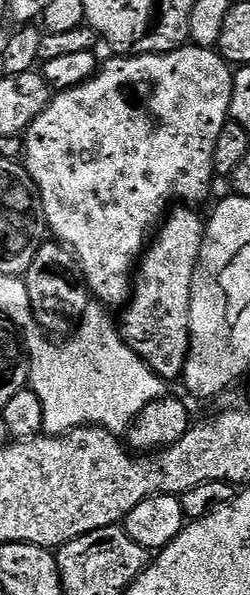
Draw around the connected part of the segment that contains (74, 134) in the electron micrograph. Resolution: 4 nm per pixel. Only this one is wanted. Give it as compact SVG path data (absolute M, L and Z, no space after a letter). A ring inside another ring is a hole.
M183 46L174 52L153 52L147 56L118 54L110 59L114 60L108 61L107 64L105 61L83 84L77 84L75 88L63 88L57 94L51 95L49 106L26 127L24 163L28 174L40 190L47 229L52 233L55 241L65 244L78 259L78 266L82 269L82 279L90 289L91 297L103 306L111 306L110 304L122 306L130 299L132 273L167 209L175 202L206 200L210 195L210 180L214 177L212 150L216 150L216 138L220 135L220 130L224 130L226 121L230 119L234 72L226 59L214 48L197 46Z

